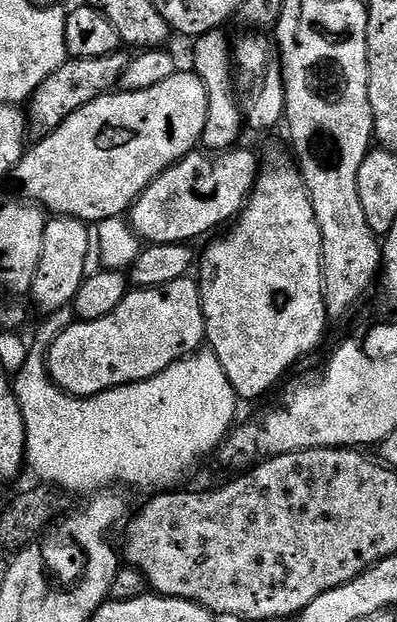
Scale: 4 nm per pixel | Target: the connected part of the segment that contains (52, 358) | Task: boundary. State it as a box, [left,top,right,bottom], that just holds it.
[48,276,206,397]

